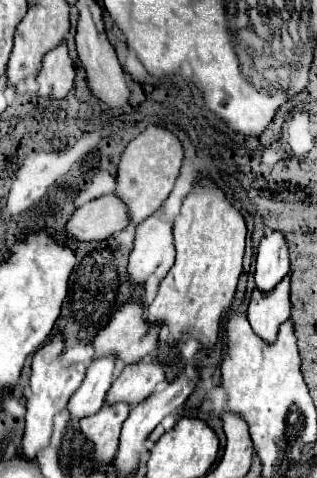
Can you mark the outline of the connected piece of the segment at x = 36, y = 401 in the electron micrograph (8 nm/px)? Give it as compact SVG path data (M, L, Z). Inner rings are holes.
M56 335L52 337L52 341L48 341L44 347L40 347L38 353L34 353L32 357L32 377L30 377L30 387L32 387L32 397L26 403L26 429L22 435L22 455L26 455L26 459L36 459L36 455L50 445L52 433L54 433L54 417L68 405L70 397L74 395L74 391L80 387L84 375L86 375L86 367L82 363L64 367L60 361L62 355L62 337Z

